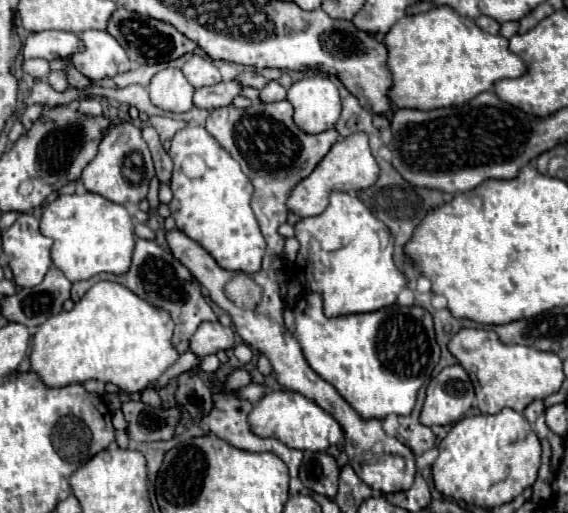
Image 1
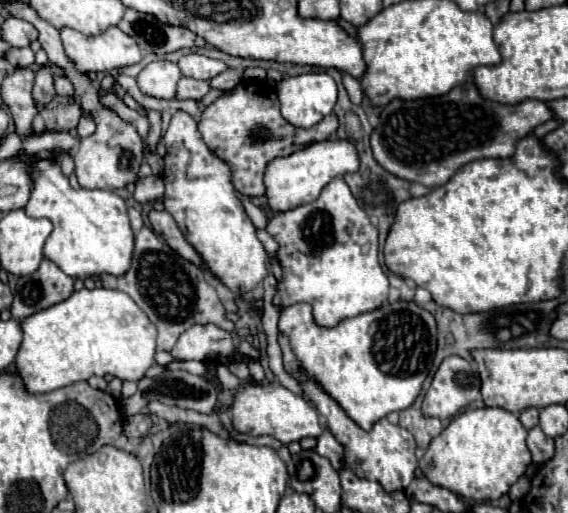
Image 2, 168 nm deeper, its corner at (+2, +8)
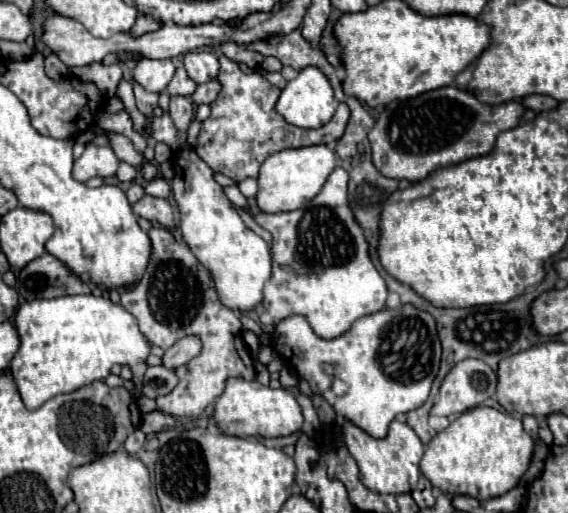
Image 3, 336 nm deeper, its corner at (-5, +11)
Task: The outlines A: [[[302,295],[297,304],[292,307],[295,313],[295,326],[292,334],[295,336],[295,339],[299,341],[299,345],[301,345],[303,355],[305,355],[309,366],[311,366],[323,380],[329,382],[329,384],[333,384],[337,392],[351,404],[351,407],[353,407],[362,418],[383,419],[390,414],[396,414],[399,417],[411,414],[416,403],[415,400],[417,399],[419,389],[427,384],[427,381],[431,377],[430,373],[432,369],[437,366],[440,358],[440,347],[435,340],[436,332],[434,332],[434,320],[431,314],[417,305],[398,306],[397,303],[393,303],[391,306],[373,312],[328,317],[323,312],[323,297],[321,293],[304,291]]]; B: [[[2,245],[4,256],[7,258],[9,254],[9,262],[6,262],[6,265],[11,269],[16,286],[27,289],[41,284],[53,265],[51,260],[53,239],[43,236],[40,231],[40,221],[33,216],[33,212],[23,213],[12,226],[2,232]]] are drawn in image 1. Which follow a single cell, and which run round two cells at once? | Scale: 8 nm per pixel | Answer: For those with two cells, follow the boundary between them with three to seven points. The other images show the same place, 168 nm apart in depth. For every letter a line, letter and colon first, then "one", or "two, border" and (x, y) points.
A: one
B: one

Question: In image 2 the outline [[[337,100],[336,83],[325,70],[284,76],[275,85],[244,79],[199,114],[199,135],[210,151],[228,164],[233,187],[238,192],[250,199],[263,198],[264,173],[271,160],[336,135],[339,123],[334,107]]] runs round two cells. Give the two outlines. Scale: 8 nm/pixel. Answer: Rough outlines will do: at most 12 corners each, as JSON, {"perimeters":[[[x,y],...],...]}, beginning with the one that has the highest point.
{"perimeters":[[[325,70],[275,84],[281,116],[312,128],[334,113],[338,89]],[[248,79],[199,114],[233,187],[264,197],[271,160],[332,139],[281,116],[275,85]]]}

